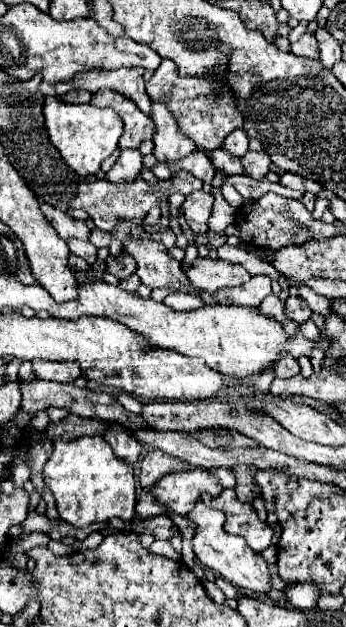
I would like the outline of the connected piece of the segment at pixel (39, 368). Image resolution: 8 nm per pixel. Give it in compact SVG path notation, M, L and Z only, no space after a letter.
M32 361L32 369L38 379L56 381L56 383L72 383L76 377L82 375L78 365L58 365L48 361Z

